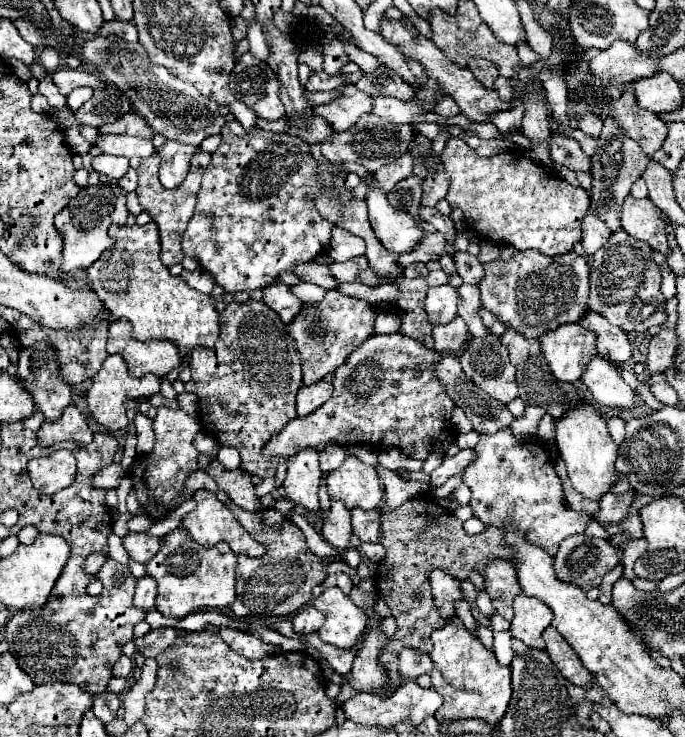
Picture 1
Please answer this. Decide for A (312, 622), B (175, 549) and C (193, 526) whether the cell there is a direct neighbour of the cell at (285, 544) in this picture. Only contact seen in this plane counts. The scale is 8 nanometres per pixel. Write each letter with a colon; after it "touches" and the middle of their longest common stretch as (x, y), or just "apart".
A: touches (300, 610)
B: touches (234, 585)
C: touches (240, 523)

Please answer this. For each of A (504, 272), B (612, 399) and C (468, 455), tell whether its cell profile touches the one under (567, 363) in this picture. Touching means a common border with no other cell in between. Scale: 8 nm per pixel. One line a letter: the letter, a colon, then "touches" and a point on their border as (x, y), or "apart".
A: touches (557, 327)
B: touches (585, 365)
C: apart

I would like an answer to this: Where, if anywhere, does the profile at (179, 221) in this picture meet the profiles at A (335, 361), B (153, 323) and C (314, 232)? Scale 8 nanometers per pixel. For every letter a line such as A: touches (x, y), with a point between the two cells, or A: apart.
A: apart
B: touches (159, 245)
C: touches (194, 207)

